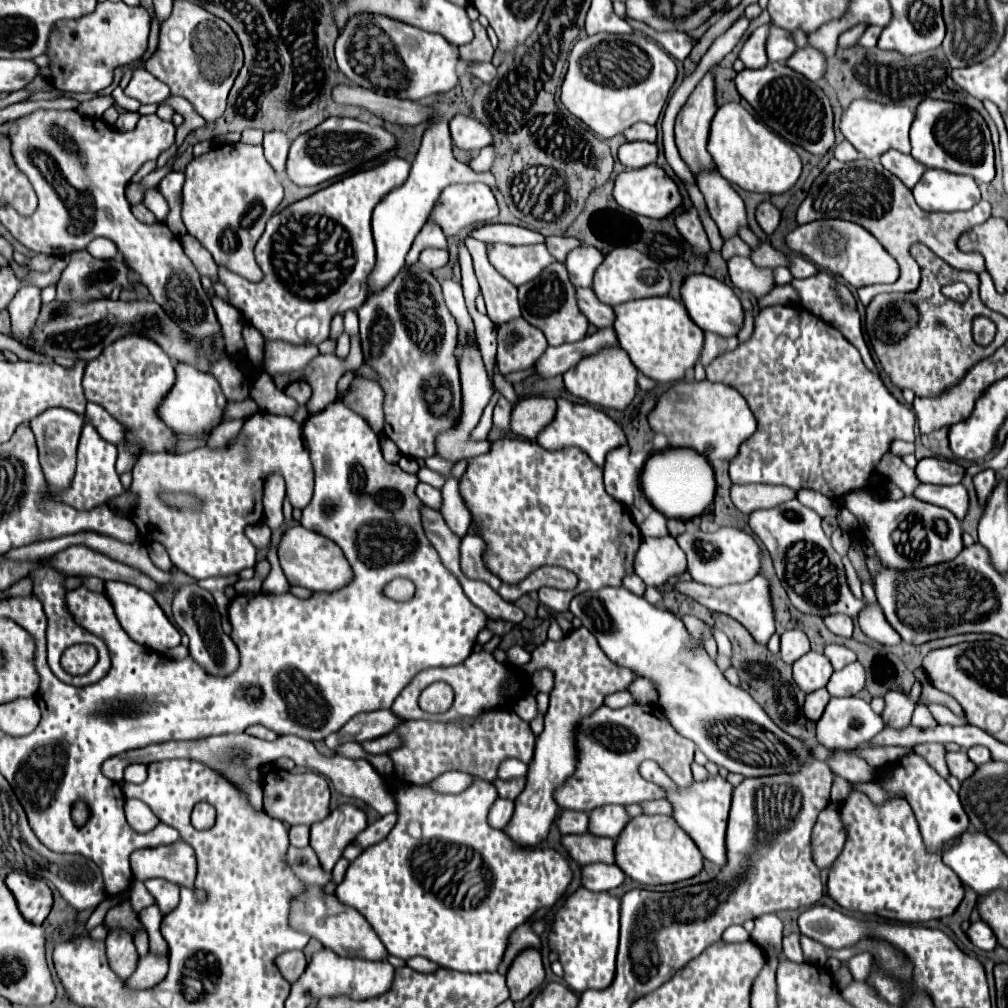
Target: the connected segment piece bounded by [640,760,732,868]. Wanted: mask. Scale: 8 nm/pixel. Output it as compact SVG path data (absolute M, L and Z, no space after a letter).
M652 760L642 762L640 774L650 782L660 784L668 792L668 800L674 806L674 820L696 842L704 858L722 868L728 862L726 860L726 824L728 824L728 810L730 810L730 796L732 796L732 786L728 784L728 780L724 780L722 776L710 776L706 782L694 782L690 790L686 788L682 790Z

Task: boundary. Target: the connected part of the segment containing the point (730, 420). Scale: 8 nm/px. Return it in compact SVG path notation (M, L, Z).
M678 382L668 392L664 392L656 408L648 416L648 424L654 432L662 432L672 448L692 448L704 458L718 456L718 460L736 458L742 442L746 442L756 432L756 418L734 388L724 384L704 382Z

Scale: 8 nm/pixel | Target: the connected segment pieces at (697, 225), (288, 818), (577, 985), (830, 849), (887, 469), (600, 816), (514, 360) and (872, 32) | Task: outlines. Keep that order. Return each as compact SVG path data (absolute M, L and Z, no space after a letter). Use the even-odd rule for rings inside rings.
M696 208L680 214L676 218L676 226L680 230L680 234L684 238L688 238L688 242L692 244L692 248L698 252L698 254L706 254L710 250L710 244L708 244L708 238L706 238L706 232L702 228L702 222L698 218L698 212Z
M270 770L264 774L264 810L268 816L288 822L292 826L306 824L312 826L314 822L324 820L330 814L330 788L324 776L304 772L304 774L290 774L286 770Z
M586 888L568 896L566 904L556 912L552 932L548 936L550 948L560 954L564 966L564 980L578 994L588 988L604 990L616 976L616 952L618 952L618 910L620 898L608 892L590 892Z
M828 804L814 826L812 832L812 848L814 848L814 860L820 868L828 868L844 848L846 842L846 830L844 822L840 822L840 806Z
M886 452L886 454L880 458L880 462L878 462L878 466L876 466L876 472L878 472L880 476L892 480L896 486L900 486L906 496L910 496L912 490L920 484L918 478L916 478L916 474L914 474L914 470L910 470L910 468L902 462L902 458L900 458L900 456L894 456L892 452Z
M600 806L600 810L590 812L590 834L596 836L608 836L618 838L620 832L626 828L626 822L630 820L624 806Z
M524 318L498 326L498 370L502 374L526 370L548 348L546 336Z
M868 26L868 30L866 30L864 36L860 38L860 44L862 44L864 48L874 48L882 30L884 30L882 26Z

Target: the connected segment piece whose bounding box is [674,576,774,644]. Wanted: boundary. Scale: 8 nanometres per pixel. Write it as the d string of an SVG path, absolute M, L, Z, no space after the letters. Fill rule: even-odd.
M756 576L744 584L730 584L730 586L722 586L722 588L710 588L710 586L698 584L694 580L692 582L678 580L674 584L674 588L678 592L694 598L696 602L704 604L712 612L722 612L722 614L736 618L760 644L766 644L770 640L770 636L774 634L774 606L772 606L772 594L770 594L770 580L766 576Z

